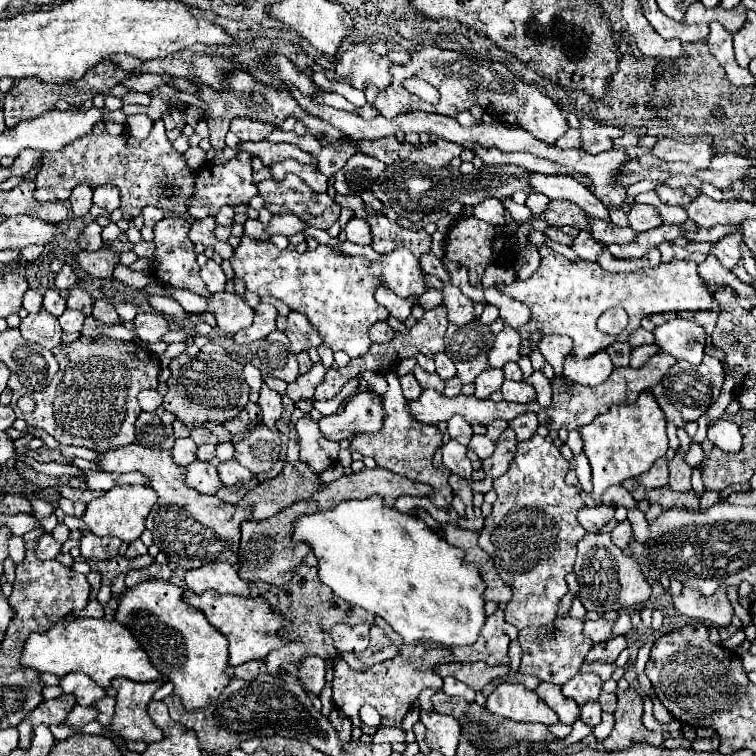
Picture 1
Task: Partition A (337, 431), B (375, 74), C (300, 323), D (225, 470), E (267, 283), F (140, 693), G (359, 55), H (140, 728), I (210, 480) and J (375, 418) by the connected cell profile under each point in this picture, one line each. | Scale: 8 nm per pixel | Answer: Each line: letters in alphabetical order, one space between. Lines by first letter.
A J
B G
C
D
E
F H
I

